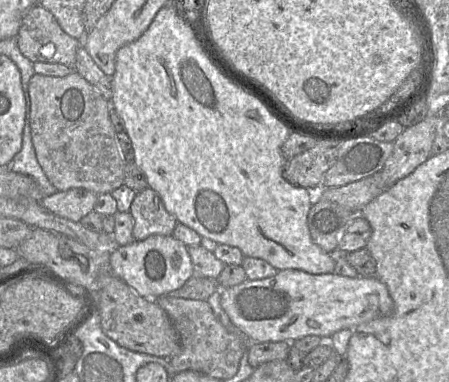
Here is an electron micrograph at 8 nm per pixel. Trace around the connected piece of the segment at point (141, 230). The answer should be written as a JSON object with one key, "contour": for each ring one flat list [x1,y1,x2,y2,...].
{"contour":[[150,187,136,192,130,207,133,217,133,237,142,241,151,235,171,236,177,219,168,213,159,195]]}

